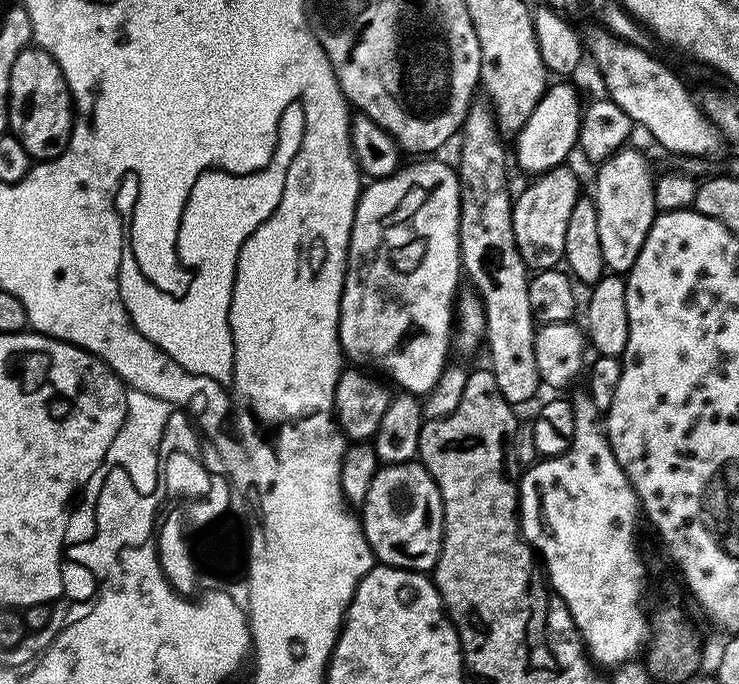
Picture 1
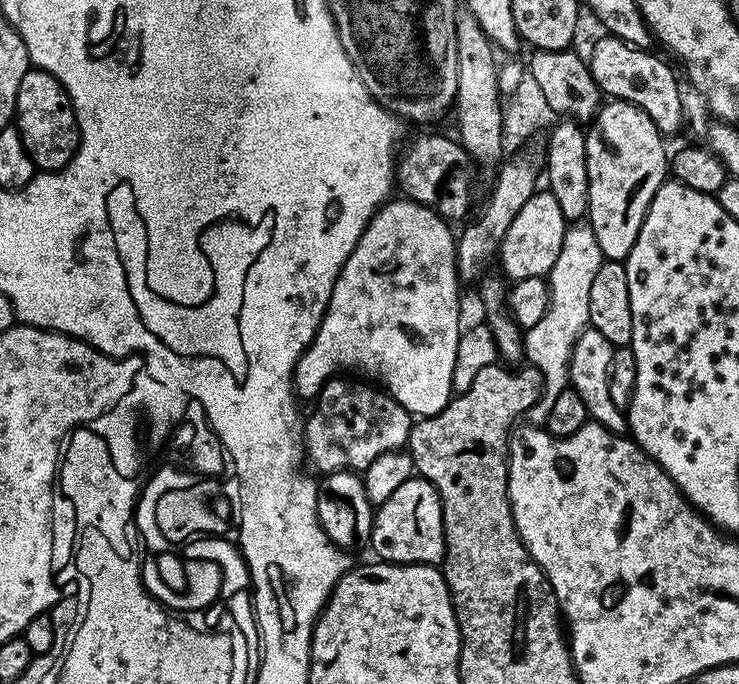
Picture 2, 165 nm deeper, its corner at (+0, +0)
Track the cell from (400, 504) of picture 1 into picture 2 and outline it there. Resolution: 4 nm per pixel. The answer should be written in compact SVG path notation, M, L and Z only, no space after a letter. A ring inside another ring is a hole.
M413 478L402 482L386 502L375 509L370 548L377 552L379 559L393 564L439 565L444 558L444 511L440 505L438 490L429 480Z

